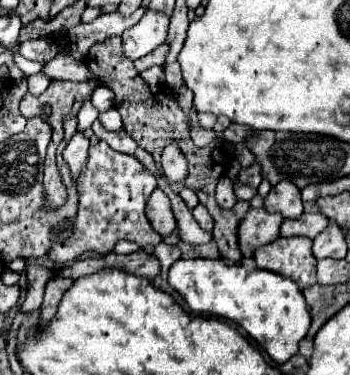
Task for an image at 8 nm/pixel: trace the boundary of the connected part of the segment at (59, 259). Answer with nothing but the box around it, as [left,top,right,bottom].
[46,141,162,265]

